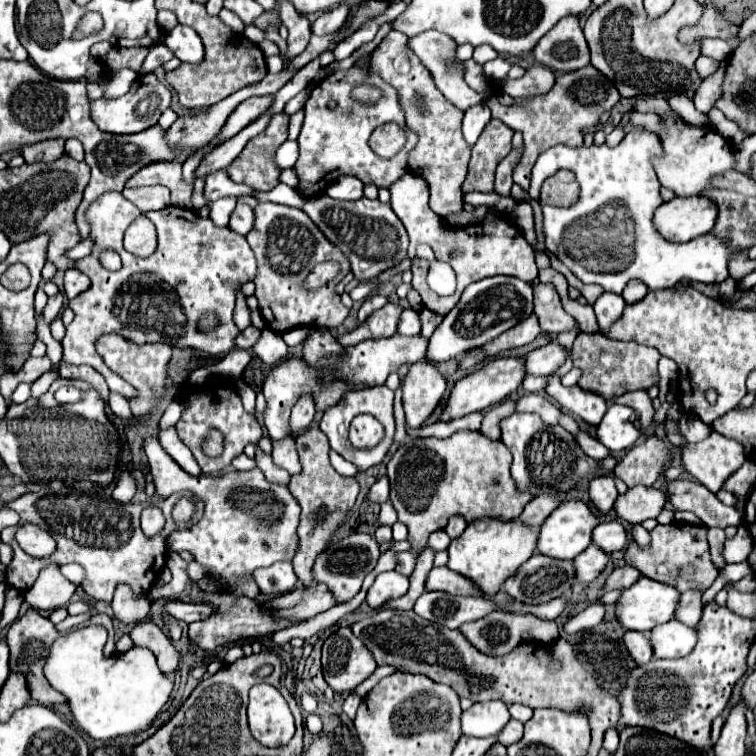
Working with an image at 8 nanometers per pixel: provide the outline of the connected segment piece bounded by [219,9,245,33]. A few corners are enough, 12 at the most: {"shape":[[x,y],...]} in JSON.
{"shape":[[227,9],[219,19],[235,33],[243,33],[243,21]]}

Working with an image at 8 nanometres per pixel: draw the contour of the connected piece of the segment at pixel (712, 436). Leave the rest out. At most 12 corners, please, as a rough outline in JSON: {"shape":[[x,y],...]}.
{"shape":[[713,431],[681,451],[685,471],[717,493],[747,459]]}

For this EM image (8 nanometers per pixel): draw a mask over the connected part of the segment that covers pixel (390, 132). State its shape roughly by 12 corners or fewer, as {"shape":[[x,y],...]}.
{"shape":[[397,123],[377,127],[369,139],[375,155],[395,157],[405,145]]}

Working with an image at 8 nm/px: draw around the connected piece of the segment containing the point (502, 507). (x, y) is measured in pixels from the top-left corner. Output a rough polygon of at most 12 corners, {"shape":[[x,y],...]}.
{"shape":[[479,431],[411,439],[387,463],[419,553],[449,517],[517,519],[533,499]]}

